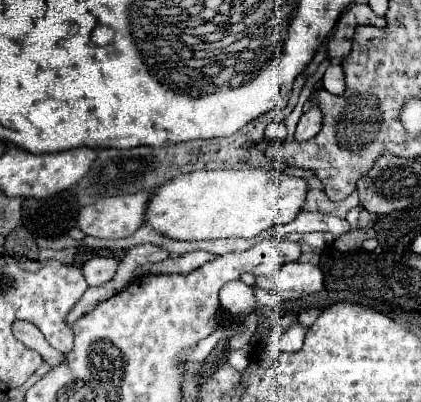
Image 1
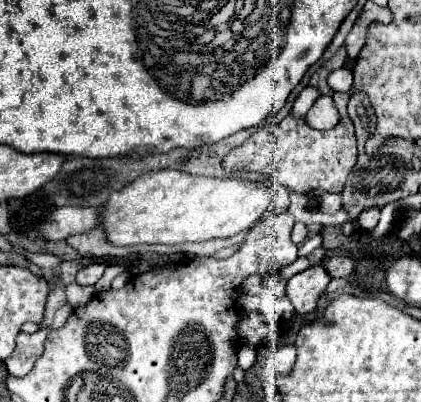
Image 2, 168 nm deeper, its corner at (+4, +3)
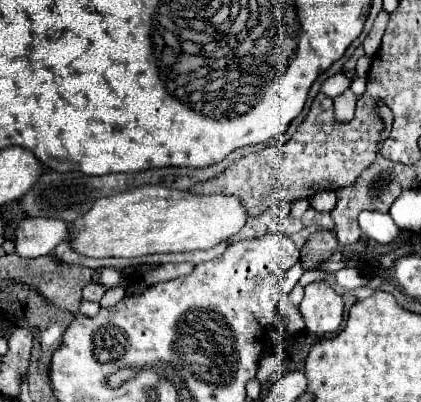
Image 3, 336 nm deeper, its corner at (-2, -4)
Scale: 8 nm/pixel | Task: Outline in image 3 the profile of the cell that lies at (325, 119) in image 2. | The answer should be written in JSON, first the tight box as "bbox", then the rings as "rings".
{"bbox":[333,90,357,124],"rings":[[[345,90],[341,96],[337,96],[333,100],[333,112],[335,112],[335,122],[337,124],[345,124],[345,122],[353,120],[355,102],[357,102],[357,96],[351,94],[349,90]]]}

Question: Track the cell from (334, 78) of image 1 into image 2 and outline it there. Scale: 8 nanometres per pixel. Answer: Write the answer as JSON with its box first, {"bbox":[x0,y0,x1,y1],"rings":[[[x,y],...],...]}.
{"bbox":[329,67,353,91],"rings":[[[341,67],[337,71],[331,71],[329,85],[331,85],[333,91],[349,91],[351,85],[353,85],[353,73],[345,67]]]}

